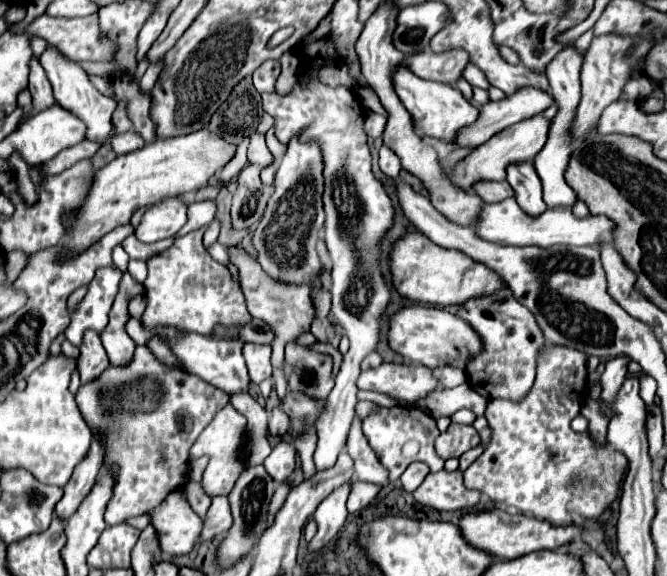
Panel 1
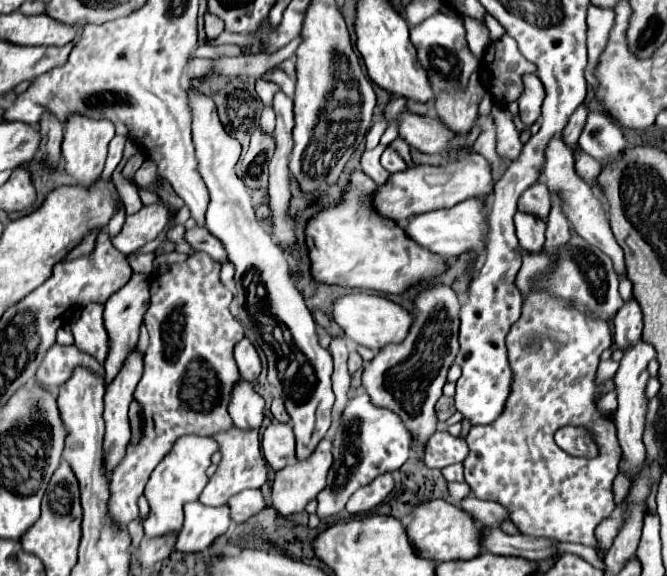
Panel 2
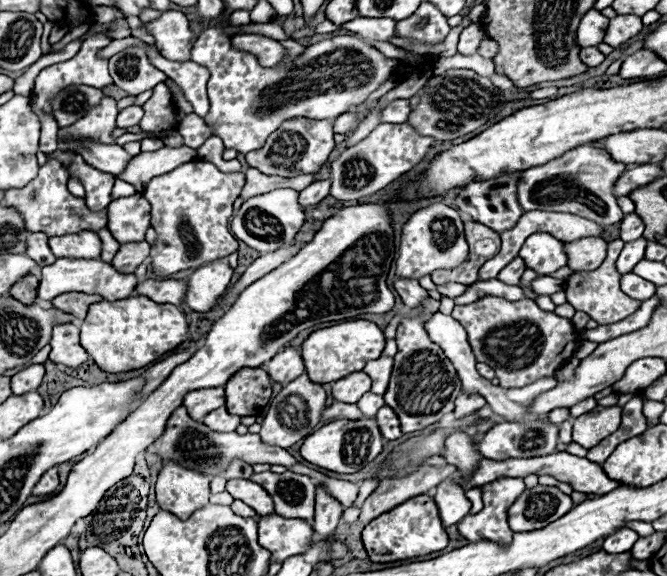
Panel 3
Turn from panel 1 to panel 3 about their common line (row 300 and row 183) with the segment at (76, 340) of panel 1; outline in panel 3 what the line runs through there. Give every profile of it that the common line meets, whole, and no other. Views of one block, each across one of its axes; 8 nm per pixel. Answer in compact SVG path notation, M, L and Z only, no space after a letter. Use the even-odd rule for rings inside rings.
M78 154L70 160L68 172L70 172L70 176L76 176L84 184L86 206L92 212L100 212L112 202L112 198L110 198L110 190L114 186L114 176L112 174L106 174L106 172L100 172L96 168L92 168Z

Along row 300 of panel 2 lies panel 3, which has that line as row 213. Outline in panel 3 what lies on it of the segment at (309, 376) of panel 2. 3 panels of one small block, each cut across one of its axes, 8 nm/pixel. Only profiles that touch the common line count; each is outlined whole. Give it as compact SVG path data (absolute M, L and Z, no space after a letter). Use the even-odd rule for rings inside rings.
M278 188L260 196L252 196L248 198L238 214L232 218L230 226L232 232L238 240L246 242L250 248L258 250L260 254L266 252L274 252L278 248L282 248L284 244L290 244L294 240L294 236L298 234L298 230L302 228L306 216L298 204L298 192L290 190L290 188Z

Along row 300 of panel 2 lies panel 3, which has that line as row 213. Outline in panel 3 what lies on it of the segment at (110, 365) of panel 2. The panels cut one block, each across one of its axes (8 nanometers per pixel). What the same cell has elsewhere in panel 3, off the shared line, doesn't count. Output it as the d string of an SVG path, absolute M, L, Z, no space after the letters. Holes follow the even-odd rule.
M136 192L128 198L112 200L108 206L108 230L118 242L140 242L150 228L150 204Z

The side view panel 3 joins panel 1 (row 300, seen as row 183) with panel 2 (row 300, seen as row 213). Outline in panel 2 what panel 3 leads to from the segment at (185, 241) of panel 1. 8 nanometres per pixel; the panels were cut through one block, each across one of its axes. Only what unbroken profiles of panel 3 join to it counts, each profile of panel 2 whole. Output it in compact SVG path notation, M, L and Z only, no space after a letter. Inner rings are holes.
M194 252L192 256L188 256L188 260L172 264L164 274L156 274L150 282L150 294L150 308L144 316L144 324L150 332L150 346L144 356L144 374L134 392L134 400L138 400L144 408L144 436L138 446L128 446L126 458L110 478L108 516L118 528L124 530L132 520L140 516L136 500L144 492L150 472L162 462L162 458L170 452L170 448L180 436L212 436L232 426L228 414L228 398L230 388L240 380L234 362L234 346L244 338L244 330L242 324L234 320L230 312L232 292L220 282L220 264L210 260L210 256L206 256L204 252Z

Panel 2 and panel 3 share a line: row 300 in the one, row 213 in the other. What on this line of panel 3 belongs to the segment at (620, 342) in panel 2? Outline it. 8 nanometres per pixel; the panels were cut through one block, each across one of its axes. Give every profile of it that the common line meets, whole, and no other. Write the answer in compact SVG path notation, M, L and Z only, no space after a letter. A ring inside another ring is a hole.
M636 212L626 214L626 216L622 218L622 222L620 222L620 232L622 232L620 238L622 238L624 242L630 242L630 240L634 240L634 238L642 238L644 224L642 224L642 220L638 218Z

